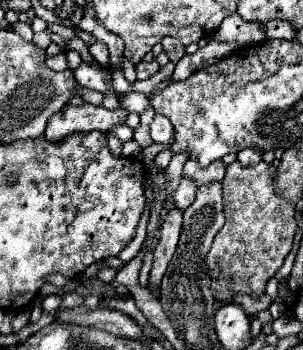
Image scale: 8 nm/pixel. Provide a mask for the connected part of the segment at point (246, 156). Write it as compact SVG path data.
M246 148L242 152L238 152L238 162L244 166L254 166L262 160L262 152L254 152L254 148Z

